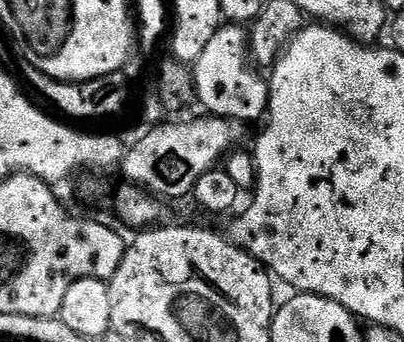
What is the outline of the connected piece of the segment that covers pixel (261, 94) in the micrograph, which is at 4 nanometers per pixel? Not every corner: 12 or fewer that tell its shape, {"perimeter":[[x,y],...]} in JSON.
{"perimeter":[[223,24],[192,63],[197,105],[265,119],[270,88],[248,34]]}

